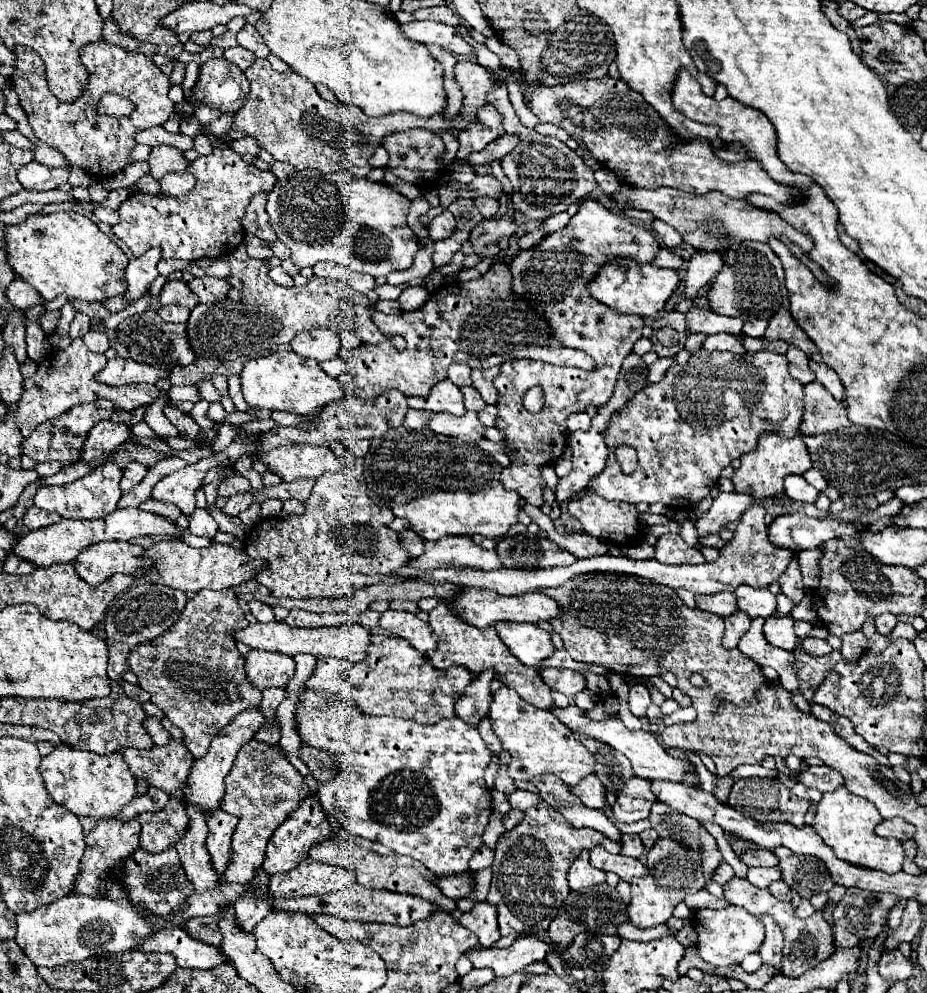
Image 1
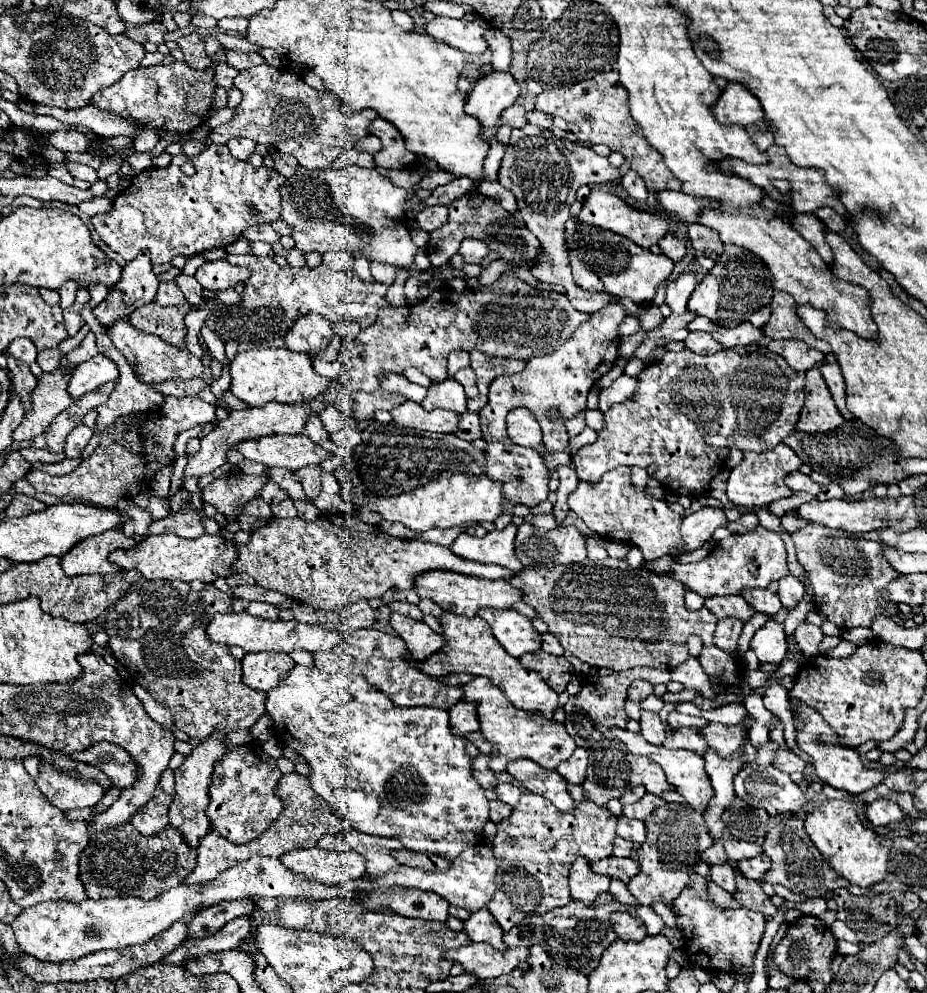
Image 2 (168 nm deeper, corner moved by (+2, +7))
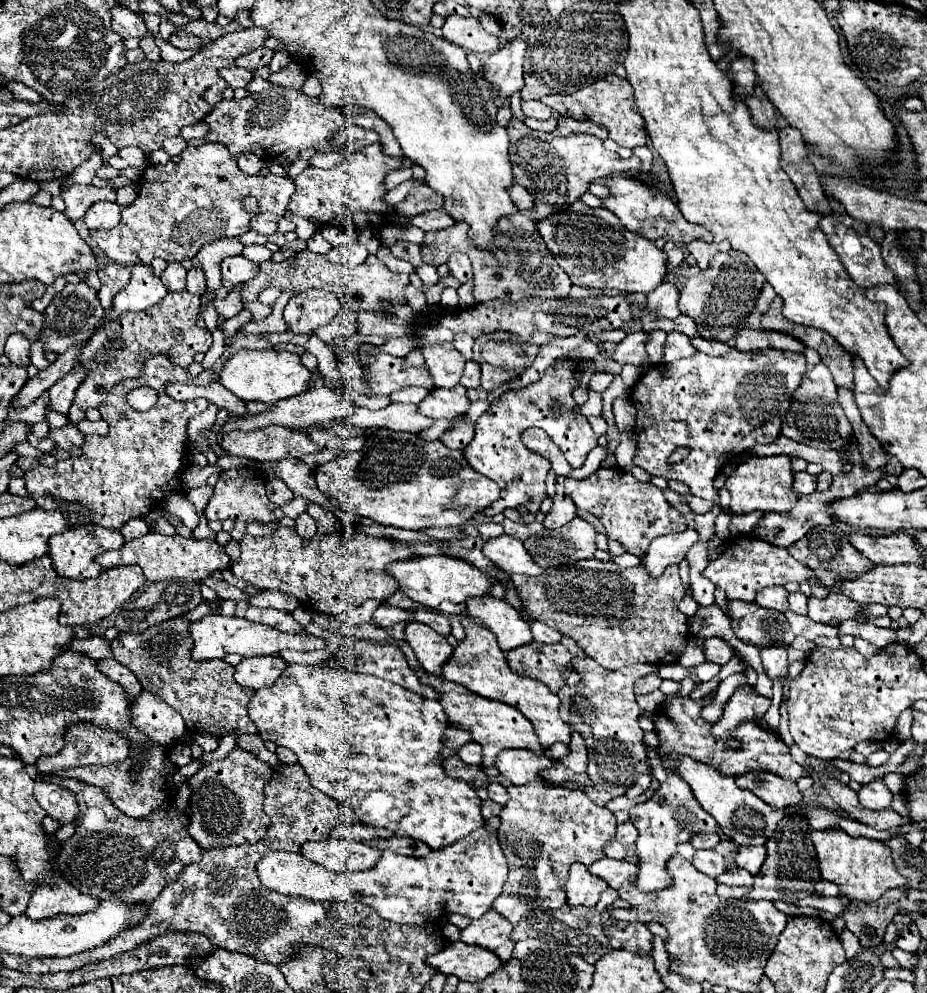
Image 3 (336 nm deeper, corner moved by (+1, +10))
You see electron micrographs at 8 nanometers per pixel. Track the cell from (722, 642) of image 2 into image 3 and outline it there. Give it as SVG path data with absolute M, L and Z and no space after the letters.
M712 636L712 638L706 638L704 654L706 654L706 660L708 660L708 662L726 664L726 662L734 656L734 648L732 648L724 638Z

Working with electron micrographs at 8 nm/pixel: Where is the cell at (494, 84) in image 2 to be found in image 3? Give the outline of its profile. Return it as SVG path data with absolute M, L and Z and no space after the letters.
M516 38L484 62L482 76L490 86L494 86L498 98L510 98L524 88L524 50L524 38Z

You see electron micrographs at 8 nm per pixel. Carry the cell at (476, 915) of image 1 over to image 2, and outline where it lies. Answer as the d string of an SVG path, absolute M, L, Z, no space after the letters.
M483 907L479 913L473 913L465 923L463 923L463 931L467 933L467 937L473 943L489 943L491 947L505 951L507 945L503 943L503 929L501 925L495 921L495 917L491 917L489 909Z

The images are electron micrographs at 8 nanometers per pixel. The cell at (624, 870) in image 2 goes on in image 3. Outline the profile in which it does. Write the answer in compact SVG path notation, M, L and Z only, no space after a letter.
M602 858L594 864L588 866L588 870L594 876L600 876L602 880L608 882L610 888L620 888L624 882L634 882L638 876L638 866L628 862L628 860L612 860L612 858Z

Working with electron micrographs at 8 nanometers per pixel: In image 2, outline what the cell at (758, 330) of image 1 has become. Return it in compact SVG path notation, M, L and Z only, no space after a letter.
M765 305L763 309L759 309L759 311L755 311L751 317L749 317L749 321L755 325L755 327L763 327L767 321L769 321L769 315L771 315L771 307L769 305Z

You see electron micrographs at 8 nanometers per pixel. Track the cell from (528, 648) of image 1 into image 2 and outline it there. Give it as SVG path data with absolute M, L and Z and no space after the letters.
M479 609L477 615L491 625L495 639L511 657L541 649L541 635L525 615L513 609Z

